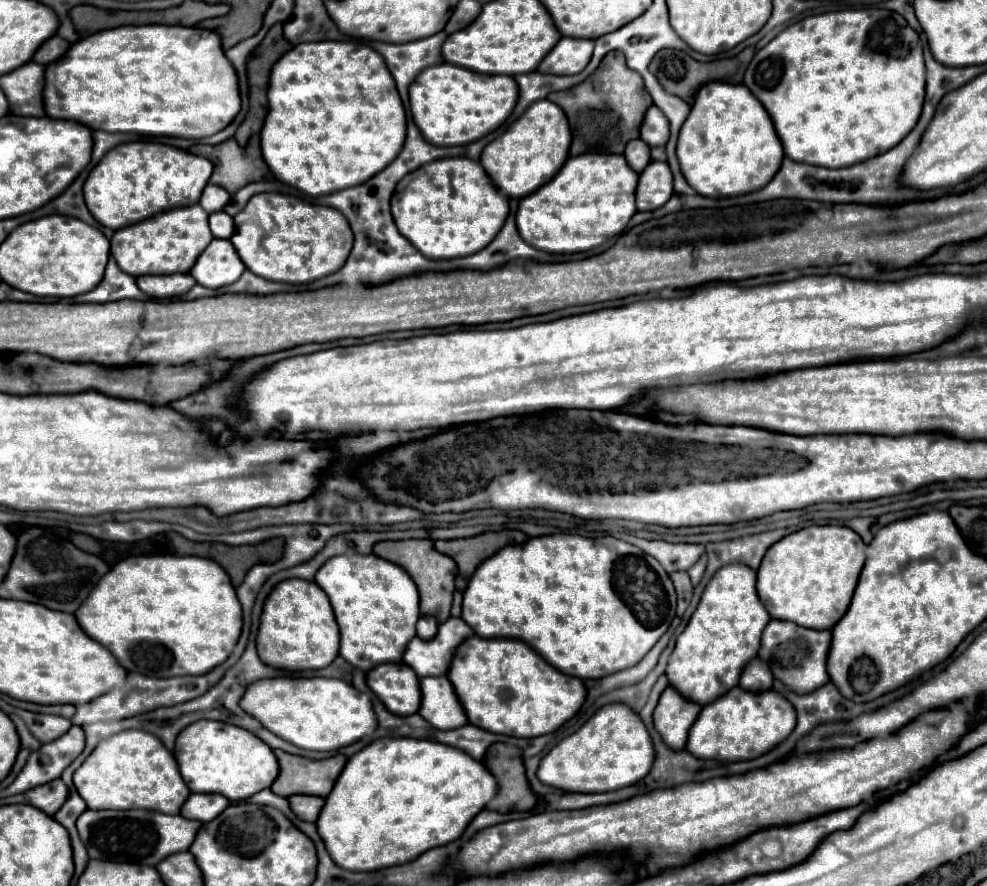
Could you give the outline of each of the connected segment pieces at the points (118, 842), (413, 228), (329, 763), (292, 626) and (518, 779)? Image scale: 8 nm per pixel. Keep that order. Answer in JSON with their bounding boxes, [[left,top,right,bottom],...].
[[76,809,200,865],[392,157,508,259],[270,749,346,797],[256,581,338,671],[484,743,536,813]]

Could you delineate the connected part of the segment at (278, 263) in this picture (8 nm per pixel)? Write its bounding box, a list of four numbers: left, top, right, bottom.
[230,193,354,285]

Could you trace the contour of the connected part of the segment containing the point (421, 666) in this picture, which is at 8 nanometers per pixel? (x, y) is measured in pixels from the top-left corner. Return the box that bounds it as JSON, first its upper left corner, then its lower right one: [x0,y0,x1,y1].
[402,617,474,677]

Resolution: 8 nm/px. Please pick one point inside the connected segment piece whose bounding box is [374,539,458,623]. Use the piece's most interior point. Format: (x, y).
(436, 572)

